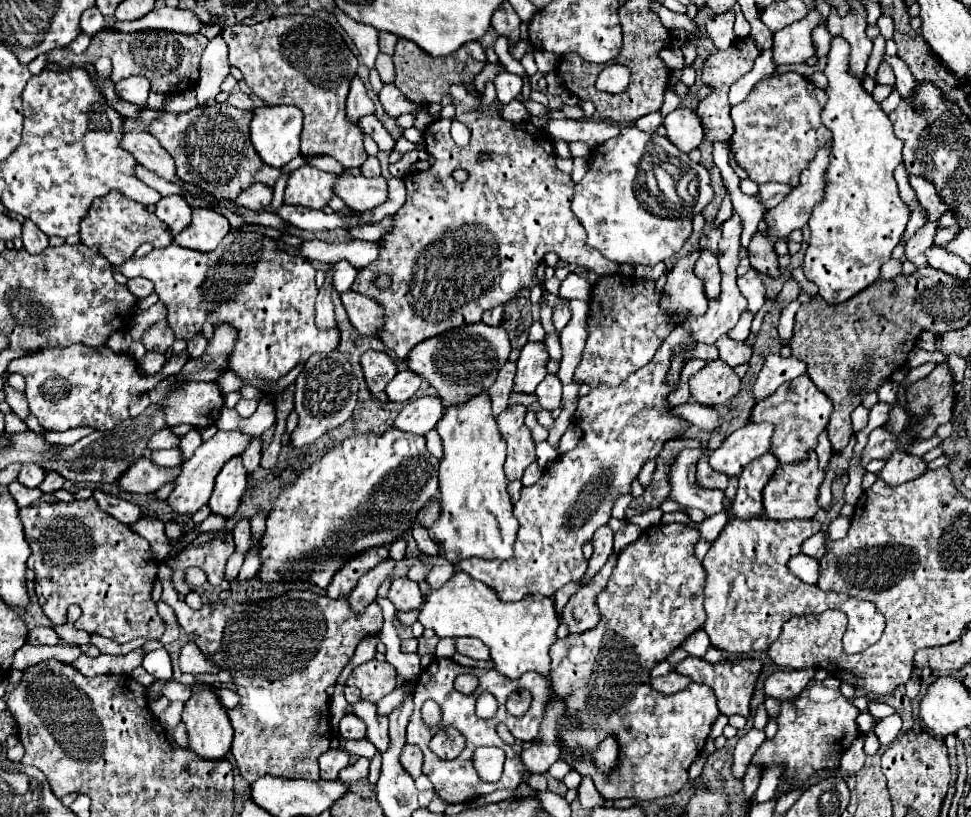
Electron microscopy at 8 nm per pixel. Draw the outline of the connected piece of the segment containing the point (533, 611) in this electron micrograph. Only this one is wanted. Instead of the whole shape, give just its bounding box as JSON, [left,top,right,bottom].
[418,572,562,682]

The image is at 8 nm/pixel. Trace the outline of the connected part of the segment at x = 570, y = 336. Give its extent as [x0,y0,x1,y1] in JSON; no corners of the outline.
[542,290,590,384]

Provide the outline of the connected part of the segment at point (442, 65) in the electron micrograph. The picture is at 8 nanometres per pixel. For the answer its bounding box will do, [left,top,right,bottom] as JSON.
[392,38,486,104]

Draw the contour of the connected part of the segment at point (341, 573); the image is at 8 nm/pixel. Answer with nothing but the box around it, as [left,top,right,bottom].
[326,546,389,598]

